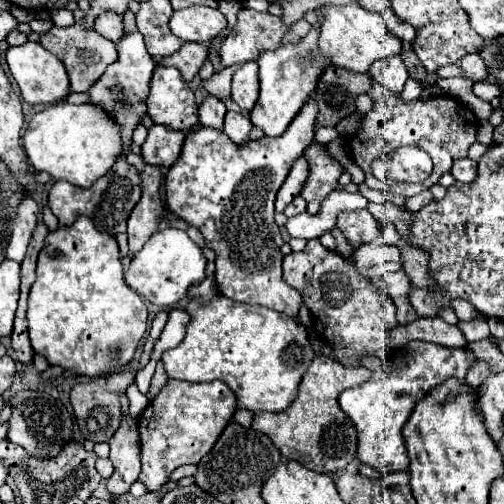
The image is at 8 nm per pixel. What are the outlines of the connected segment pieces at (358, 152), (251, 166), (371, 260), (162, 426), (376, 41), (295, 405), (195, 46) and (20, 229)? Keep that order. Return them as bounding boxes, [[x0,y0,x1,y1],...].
[[349,85,477,191],[165,93,317,317],[353,243,401,281],[139,379,237,491],[319,3,401,73],[251,355,371,471],[159,43,207,81],[7,197,39,263]]

